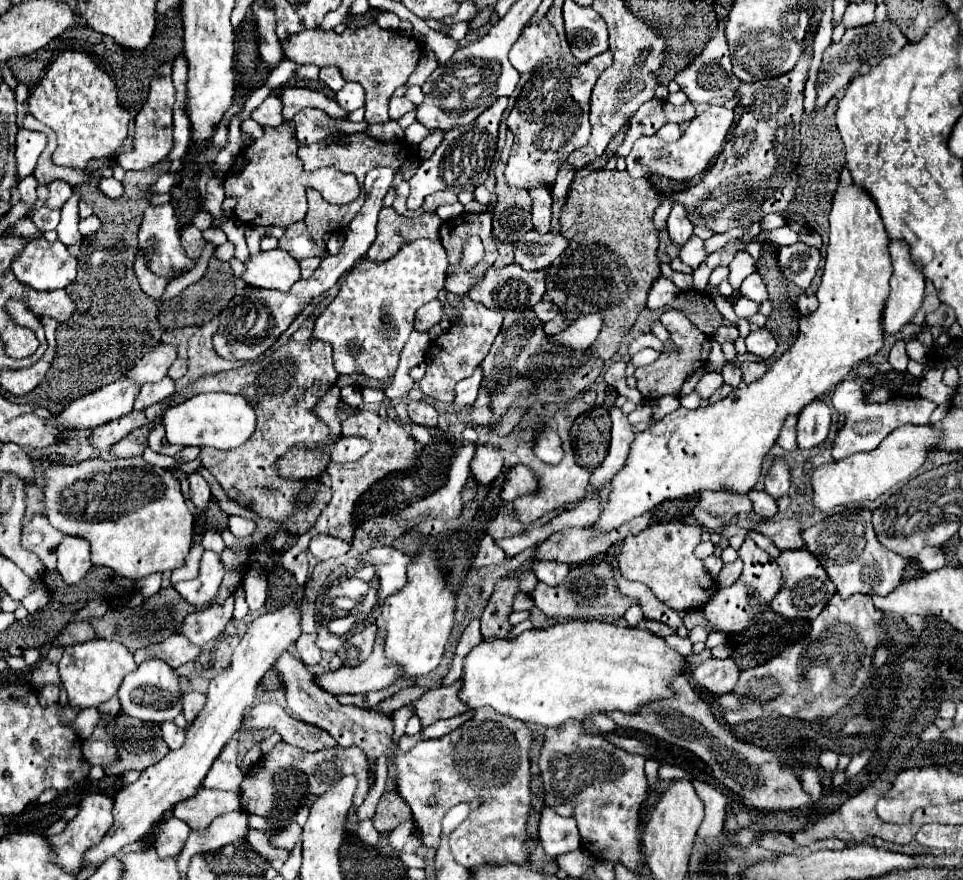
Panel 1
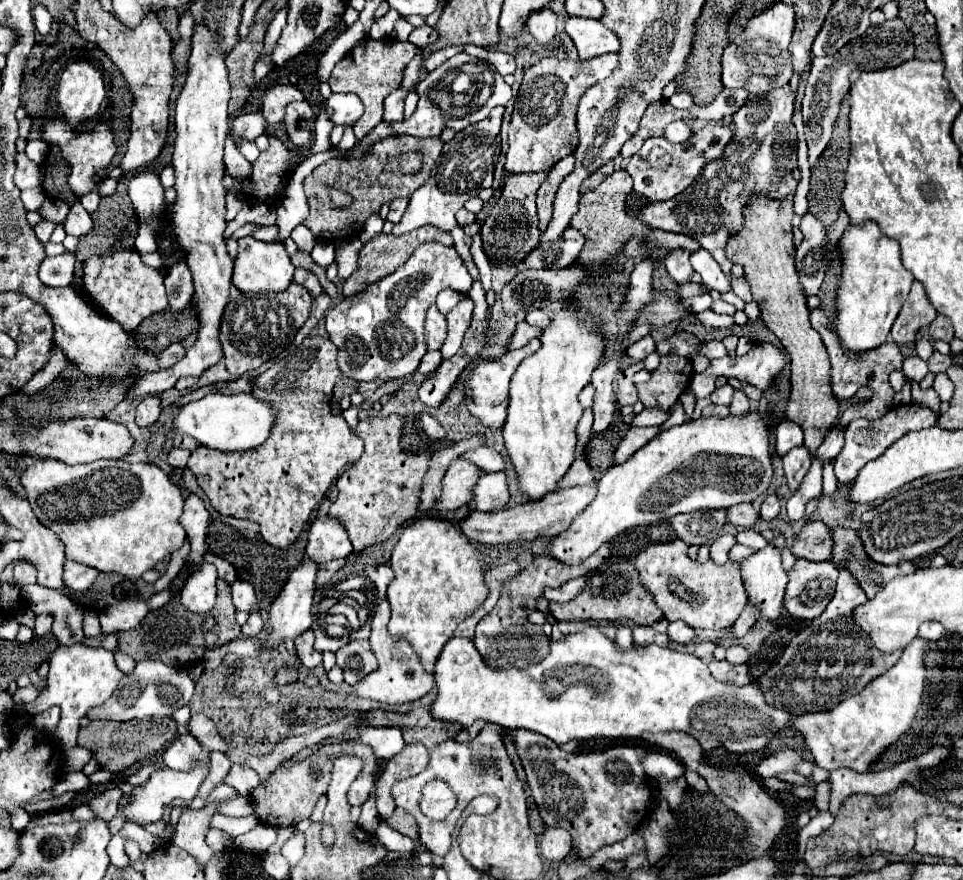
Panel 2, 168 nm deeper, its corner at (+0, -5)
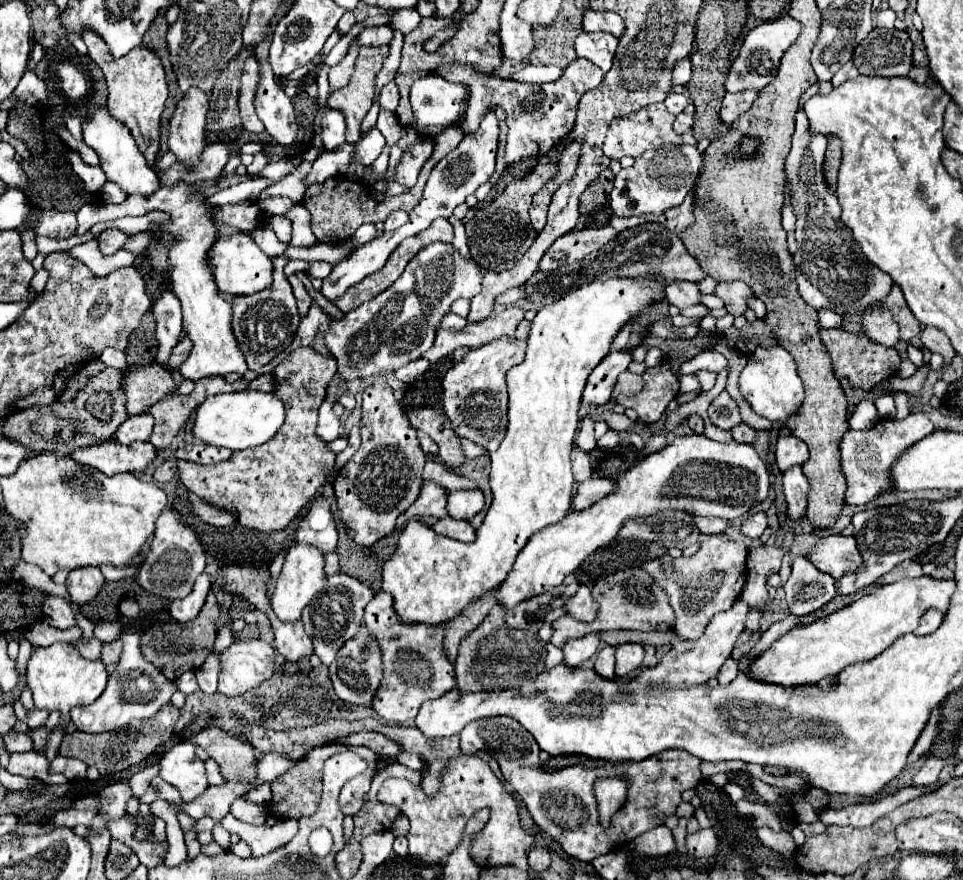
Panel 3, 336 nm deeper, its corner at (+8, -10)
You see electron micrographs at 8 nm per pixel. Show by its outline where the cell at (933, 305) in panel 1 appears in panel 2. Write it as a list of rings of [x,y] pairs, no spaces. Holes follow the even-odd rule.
[[[914,280],[910,294],[908,294],[890,334],[896,344],[914,342],[918,330],[928,326],[934,318],[936,318],[936,310],[932,308],[924,286],[918,280]]]

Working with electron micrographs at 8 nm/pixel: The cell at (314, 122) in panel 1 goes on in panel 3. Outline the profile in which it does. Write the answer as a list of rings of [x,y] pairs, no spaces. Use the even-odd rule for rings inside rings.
[[[268,59],[258,61],[258,73],[260,73],[260,83],[258,83],[258,89],[254,95],[256,115],[264,123],[266,131],[278,143],[290,145],[298,131],[292,101],[284,93],[284,89],[276,83],[276,77],[272,73]]]

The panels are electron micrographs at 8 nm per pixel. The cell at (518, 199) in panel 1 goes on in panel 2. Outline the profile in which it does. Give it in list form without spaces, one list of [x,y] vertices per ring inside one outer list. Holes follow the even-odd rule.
[[[548,172],[544,174],[521,174],[521,176],[505,176],[505,184],[502,188],[502,198],[498,198],[498,202],[494,204],[490,216],[486,218],[486,222],[482,224],[482,248],[486,252],[486,256],[490,258],[492,264],[496,266],[516,266],[520,264],[528,252],[532,248],[536,248],[538,240],[540,240],[540,230],[538,230],[538,218],[536,218],[536,192],[540,188],[540,184],[544,182],[544,178],[548,176]]]

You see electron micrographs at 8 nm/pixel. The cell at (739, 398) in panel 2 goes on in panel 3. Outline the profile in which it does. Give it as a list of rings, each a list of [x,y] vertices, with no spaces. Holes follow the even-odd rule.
[[[740,423],[740,427],[734,427],[732,431],[732,437],[736,439],[736,441],[742,441],[742,443],[754,443],[756,441],[756,431],[752,431],[746,423]]]

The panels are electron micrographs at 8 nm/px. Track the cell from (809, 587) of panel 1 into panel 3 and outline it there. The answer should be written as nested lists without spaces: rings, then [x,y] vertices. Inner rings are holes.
[[[796,557],[784,589],[790,613],[808,615],[836,595],[836,579],[816,569],[806,557]]]

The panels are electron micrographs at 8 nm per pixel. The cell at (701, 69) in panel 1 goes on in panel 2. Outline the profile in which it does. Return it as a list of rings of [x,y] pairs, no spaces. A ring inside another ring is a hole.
[[[676,92],[670,100],[668,100],[674,108],[692,108],[692,104],[694,104],[694,98],[692,98],[692,94],[690,92]]]

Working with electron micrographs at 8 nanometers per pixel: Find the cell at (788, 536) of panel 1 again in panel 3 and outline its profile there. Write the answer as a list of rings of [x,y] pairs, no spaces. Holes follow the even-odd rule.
[[[828,535],[818,537],[814,547],[806,555],[820,571],[832,575],[834,579],[856,571],[862,565],[862,555],[856,547],[854,537]]]

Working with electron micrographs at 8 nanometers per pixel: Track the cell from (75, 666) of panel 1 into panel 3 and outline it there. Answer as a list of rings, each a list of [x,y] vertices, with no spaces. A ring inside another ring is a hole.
[[[52,643],[48,647],[38,647],[30,655],[28,671],[26,671],[26,685],[32,691],[34,707],[62,713],[62,721],[56,727],[56,731],[50,735],[50,741],[48,741],[48,749],[46,749],[48,761],[52,761],[58,755],[58,745],[60,745],[62,735],[64,735],[62,729],[70,721],[68,711],[76,705],[94,703],[94,699],[102,695],[106,681],[108,681],[108,675],[106,675],[104,663],[90,661],[90,659],[82,657],[72,643]]]

